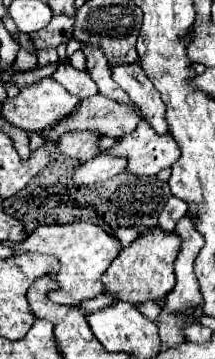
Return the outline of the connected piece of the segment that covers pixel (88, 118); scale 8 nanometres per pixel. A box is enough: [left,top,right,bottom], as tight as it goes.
[43,93,143,141]

